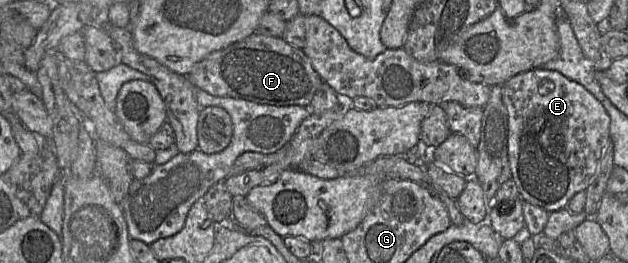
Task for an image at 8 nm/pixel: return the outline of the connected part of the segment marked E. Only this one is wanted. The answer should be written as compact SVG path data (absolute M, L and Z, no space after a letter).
M535 68L519 73L502 86L502 99L508 112L508 158L520 197L547 212L566 208L578 192L586 191L605 149L610 144L610 116L585 87L555 70Z

